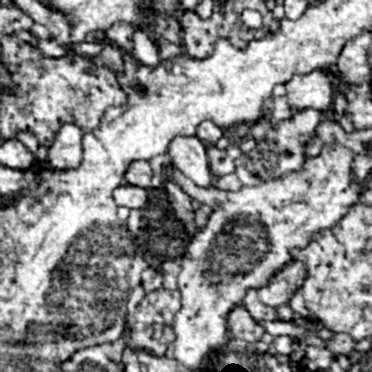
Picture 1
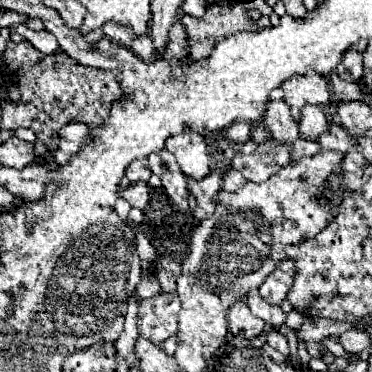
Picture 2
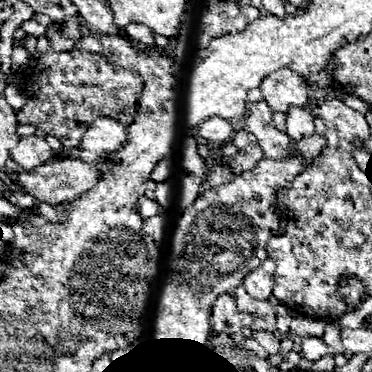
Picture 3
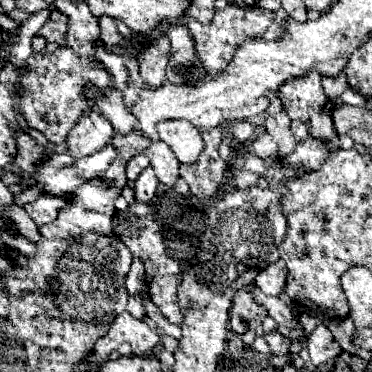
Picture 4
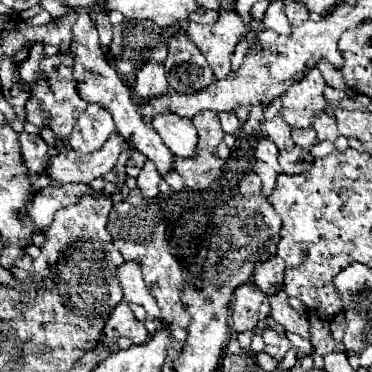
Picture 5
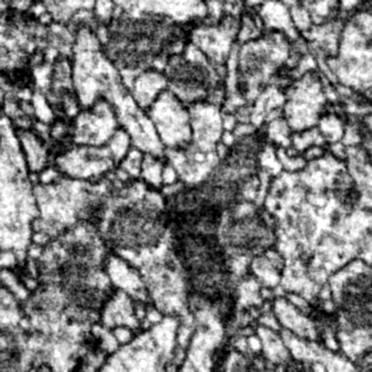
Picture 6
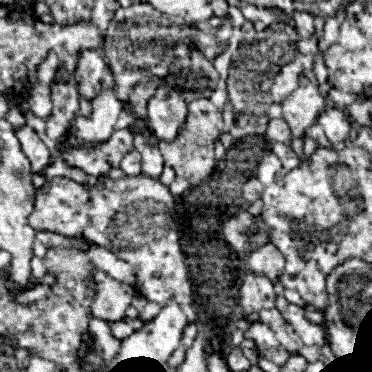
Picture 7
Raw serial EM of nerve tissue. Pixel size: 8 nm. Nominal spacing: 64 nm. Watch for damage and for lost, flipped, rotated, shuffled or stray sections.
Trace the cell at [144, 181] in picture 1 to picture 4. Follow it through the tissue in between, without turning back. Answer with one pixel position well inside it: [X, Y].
[140, 162]

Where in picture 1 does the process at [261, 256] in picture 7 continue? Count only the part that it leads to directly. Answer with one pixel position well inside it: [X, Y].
[281, 288]

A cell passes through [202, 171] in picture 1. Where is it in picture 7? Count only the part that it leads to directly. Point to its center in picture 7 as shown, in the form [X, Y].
[167, 115]

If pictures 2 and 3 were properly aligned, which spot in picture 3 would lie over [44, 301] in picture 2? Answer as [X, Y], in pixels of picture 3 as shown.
[67, 303]

